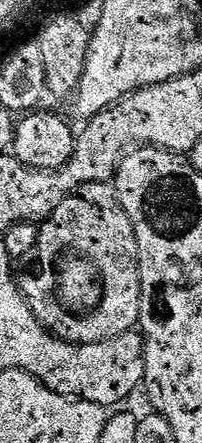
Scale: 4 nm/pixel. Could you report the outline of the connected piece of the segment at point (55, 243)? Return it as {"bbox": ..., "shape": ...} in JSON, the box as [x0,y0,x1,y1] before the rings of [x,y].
{"bbox":[20,183,142,344],"shape":[[[113,183],[86,184],[68,198],[64,198],[64,202],[60,202],[60,206],[56,206],[56,210],[52,215],[47,218],[47,220],[41,221],[38,229],[36,259],[37,258],[38,269],[36,269],[35,272],[28,273],[24,278],[21,277],[20,287],[22,289],[22,297],[28,302],[32,314],[52,335],[58,336],[61,340],[67,340],[73,344],[95,344],[96,342],[104,342],[105,340],[111,340],[117,336],[122,336],[126,332],[133,332],[138,328],[140,294],[142,291],[140,290],[136,230],[132,230],[132,218],[128,218],[128,214],[124,214],[124,206],[120,206],[118,191],[114,189]]]}

